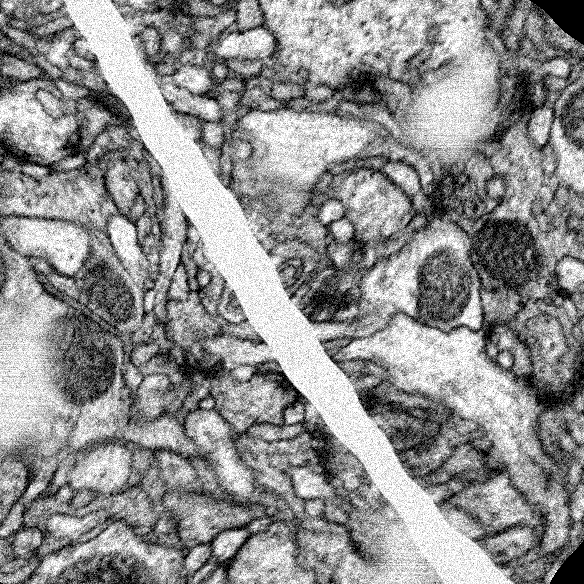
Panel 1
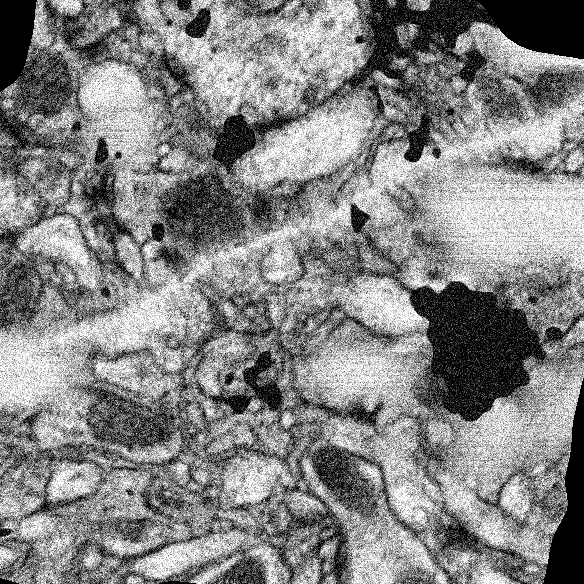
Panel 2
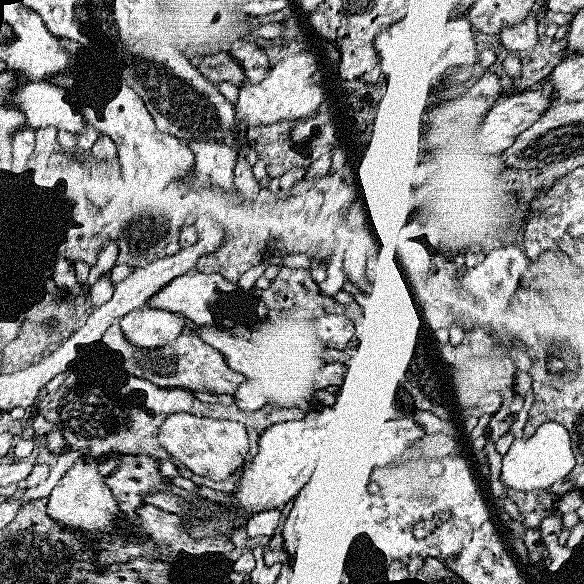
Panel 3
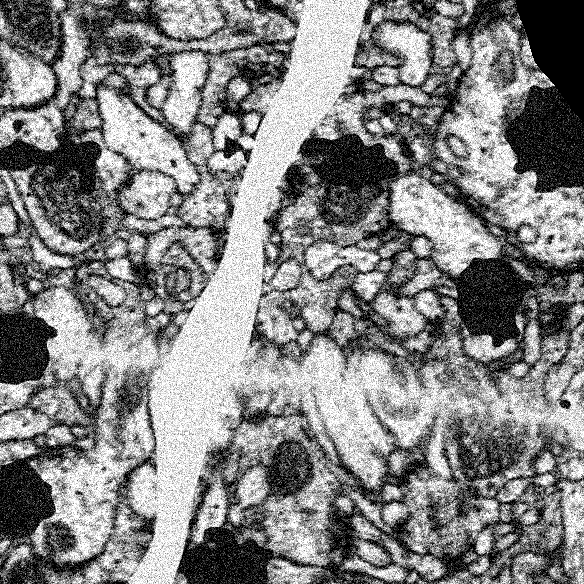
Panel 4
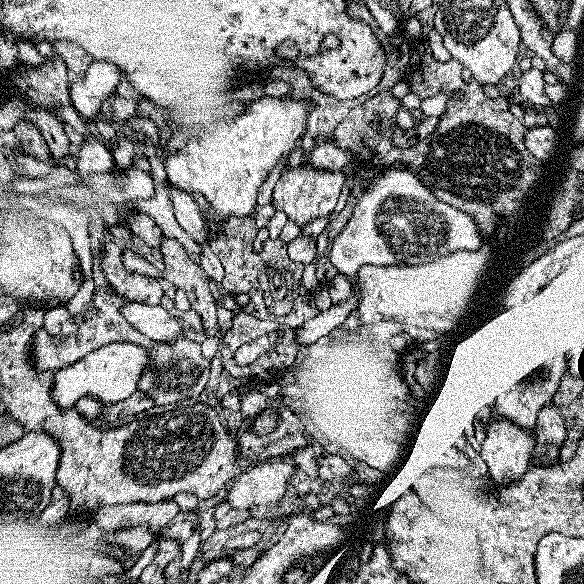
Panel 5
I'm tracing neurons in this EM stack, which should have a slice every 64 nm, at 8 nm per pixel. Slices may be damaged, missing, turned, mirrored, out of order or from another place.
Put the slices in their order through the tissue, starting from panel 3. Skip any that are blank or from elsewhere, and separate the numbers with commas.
3, 2, 4, 5, 1

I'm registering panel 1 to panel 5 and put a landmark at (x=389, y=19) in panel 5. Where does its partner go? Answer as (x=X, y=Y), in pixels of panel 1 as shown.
(x=519, y=64)

